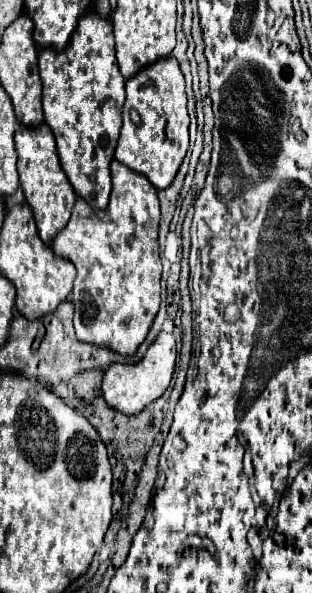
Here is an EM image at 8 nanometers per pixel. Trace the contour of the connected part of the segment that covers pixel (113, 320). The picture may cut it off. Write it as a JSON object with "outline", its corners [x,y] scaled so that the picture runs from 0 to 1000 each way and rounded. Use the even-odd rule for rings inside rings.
{"outline":[[[375,268],[356,272],[356,298],[362,322],[343,352],[304,356],[304,349],[253,332],[221,376],[176,396],[163,417],[247,450],[247,470],[228,494],[247,572],[349,585],[388,599],[426,599],[471,568],[510,524],[510,336],[503,319],[458,295],[420,288]]]}

